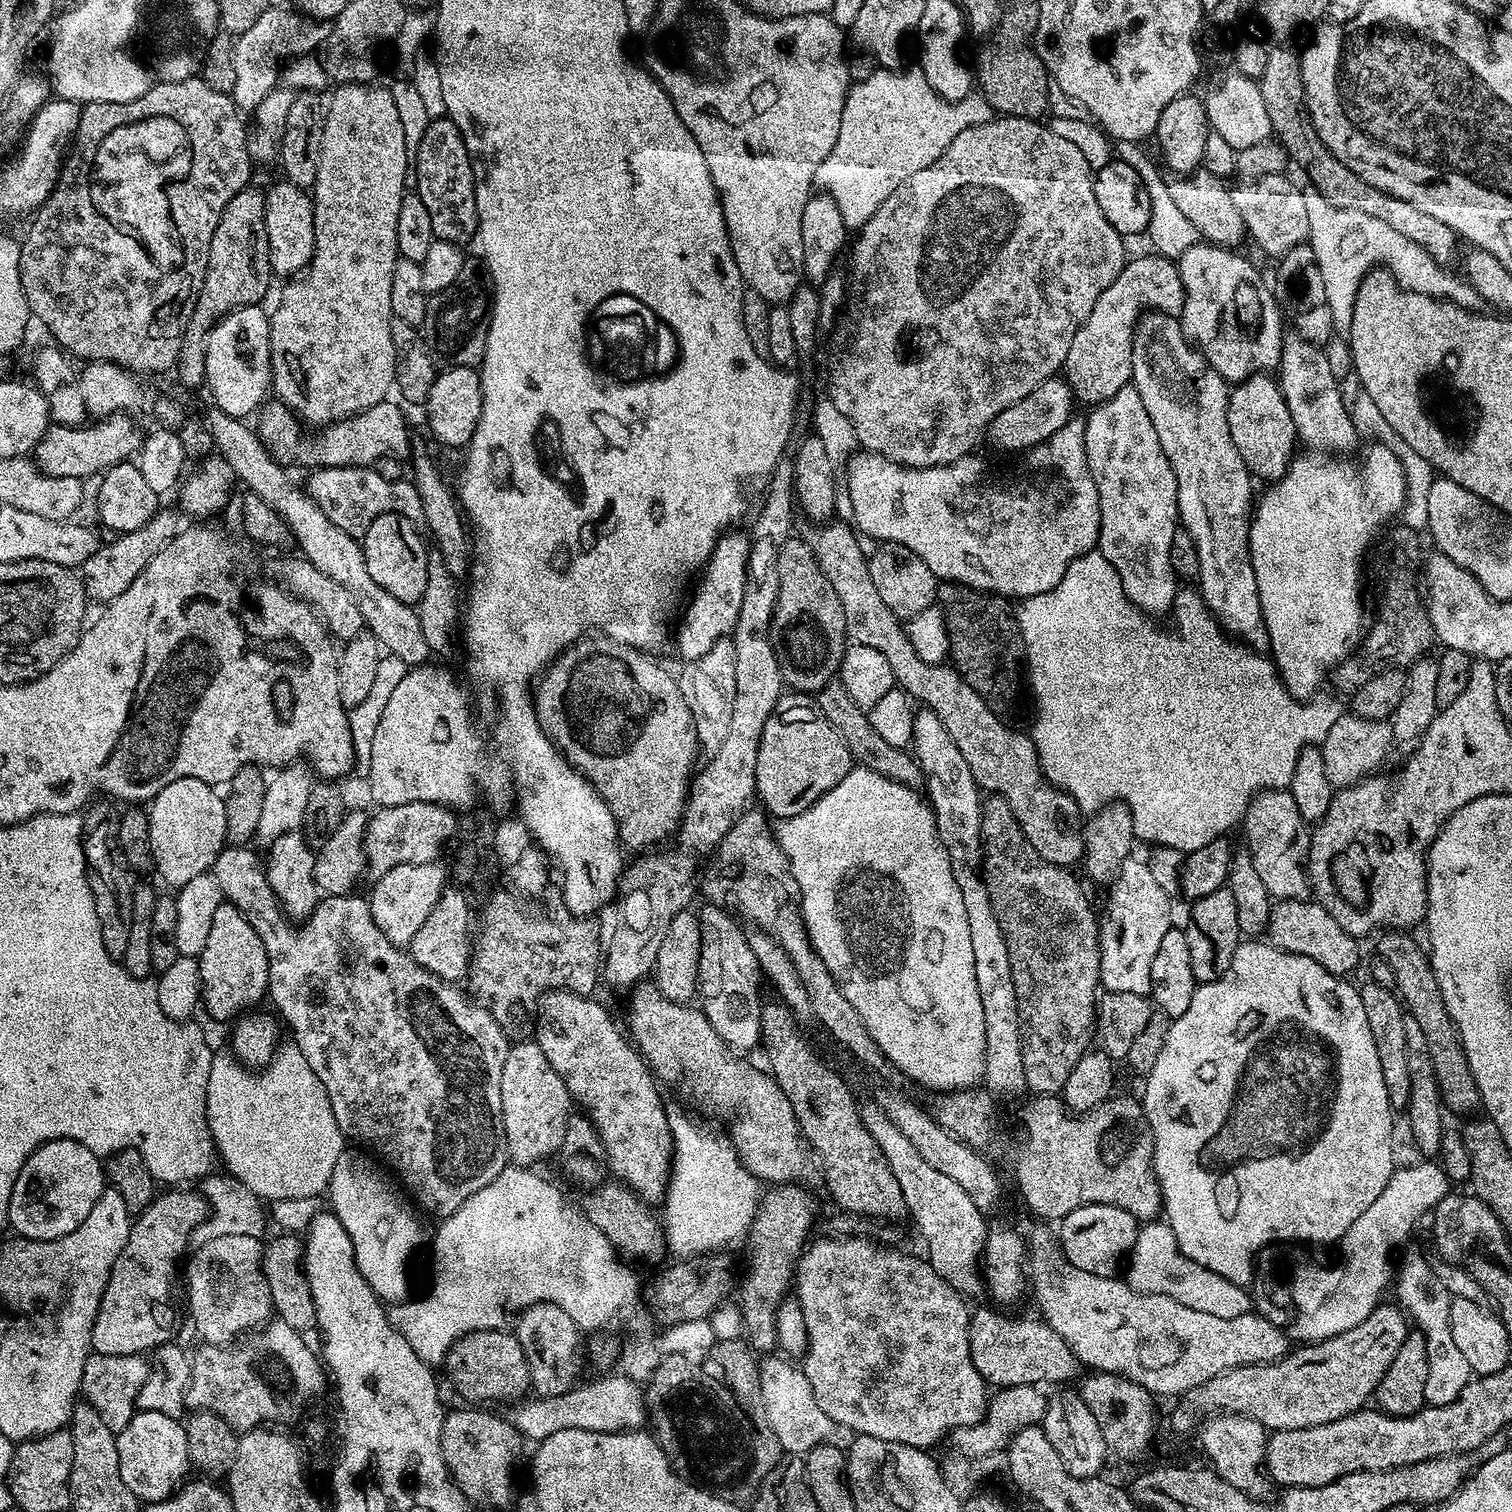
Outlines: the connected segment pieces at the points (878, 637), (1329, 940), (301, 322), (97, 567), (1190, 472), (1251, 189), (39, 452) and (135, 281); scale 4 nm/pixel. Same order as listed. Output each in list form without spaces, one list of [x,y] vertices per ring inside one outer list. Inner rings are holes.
[[[804,522],[801,528],[799,525],[798,535],[810,546],[822,574],[826,574],[830,586],[834,586],[834,594],[838,594],[838,602],[842,602],[849,641],[879,650],[886,662],[890,662],[897,685],[923,707],[938,714],[942,726],[946,726],[950,738],[954,738],[954,746],[958,746],[962,758],[966,758],[966,766],[970,766],[976,783],[985,793],[1001,796],[1008,803],[1022,834],[1026,834],[1030,846],[1034,846],[1046,862],[1061,866],[1072,866],[1075,860],[1077,863],[1084,855],[1084,841],[1078,828],[1068,824],[1064,817],[1065,793],[1045,781],[1031,735],[1024,733],[1023,736],[1007,728],[1004,725],[1007,723],[992,713],[990,706],[982,702],[955,667],[927,664],[914,654],[901,617],[895,616],[890,606],[882,602],[874,578],[870,578],[869,557],[866,552],[864,556],[857,529],[851,523],[836,523],[824,522],[817,526]]]
[[[1277,900],[1272,905],[1272,913],[1268,919],[1266,936],[1284,952],[1293,952],[1314,958],[1326,970],[1333,972],[1335,976],[1344,976],[1356,968],[1360,960],[1360,952],[1356,949],[1357,941],[1322,905],[1304,900]]]
[[[341,84],[335,90],[332,101],[326,104],[324,132],[319,142],[320,161],[317,178],[311,186],[312,209],[314,210],[314,254],[312,262],[299,278],[287,281],[284,297],[276,309],[271,309],[270,338],[268,345],[272,351],[272,387],[276,392],[275,399],[291,408],[305,425],[320,424],[327,426],[347,416],[356,416],[382,402],[393,391],[396,383],[396,363],[394,362],[394,338],[392,337],[392,307],[390,306],[390,290],[394,278],[394,266],[398,259],[398,210],[402,210],[402,202],[406,195],[404,175],[410,172],[410,150],[406,146],[406,138],[402,134],[402,121],[398,118],[398,110],[394,107],[394,98],[387,87],[376,88],[372,84]]]
[[[158,510],[150,518],[150,522],[138,526],[138,530],[117,535],[109,544],[108,541],[101,543],[99,550],[90,554],[90,558],[86,558],[86,562],[82,562],[78,569],[80,580],[84,583],[85,597],[89,601],[104,600],[103,602],[118,598],[118,594],[125,592],[130,582],[138,578],[138,574],[148,565],[150,558],[154,558],[154,554],[161,552],[182,531],[180,520],[182,521],[182,516],[179,511]]]
[[[1160,310],[1141,315],[1136,323],[1130,382],[1142,398],[1142,406],[1146,406],[1146,414],[1150,414],[1150,422],[1154,422],[1154,430],[1158,433],[1158,442],[1162,442],[1162,450],[1174,470],[1180,524],[1198,550],[1200,597],[1204,599],[1208,611],[1233,637],[1253,649],[1263,649],[1268,642],[1268,631],[1262,618],[1258,582],[1254,578],[1254,566],[1248,553],[1248,526],[1254,511],[1254,480],[1246,462],[1242,462],[1242,454],[1238,454],[1238,446],[1234,446],[1230,438],[1230,422],[1226,422],[1229,385],[1208,365],[1208,359],[1200,353],[1199,348],[1184,337],[1179,319]]]
[[[1284,174],[1260,176],[1257,180],[1240,182],[1244,184],[1235,185],[1232,188],[1234,207],[1237,208],[1238,214],[1242,214],[1245,233],[1266,255],[1273,256],[1273,258],[1284,256],[1294,246],[1305,243],[1308,239],[1308,231],[1310,230],[1310,218],[1306,215],[1306,198],[1304,197],[1304,192],[1294,181],[1287,180],[1286,177],[1287,175]]]
[[[119,412],[113,416],[105,416],[97,419],[93,428],[89,426],[77,426],[71,428],[65,424],[52,424],[42,434],[42,438],[36,444],[34,449],[34,463],[41,472],[45,472],[47,476],[54,478],[78,478],[84,480],[89,478],[97,472],[103,474],[109,468],[114,467],[116,464],[123,464],[131,461],[133,457],[139,453],[142,443],[142,431],[138,425],[132,421],[131,415]]]
[[[193,78],[183,80],[182,82],[163,82],[153,83],[142,98],[122,102],[121,104],[85,104],[80,114],[80,125],[74,137],[74,143],[67,153],[66,159],[60,169],[60,176],[56,180],[56,189],[48,196],[45,204],[36,209],[31,217],[32,225],[28,228],[28,233],[19,241],[21,250],[21,284],[25,292],[26,302],[28,303],[31,315],[48,327],[48,332],[53,336],[55,343],[69,357],[75,358],[80,362],[103,362],[106,364],[118,364],[121,368],[133,373],[140,372],[164,372],[175,365],[180,356],[180,336],[172,333],[168,327],[172,324],[172,296],[195,297],[201,286],[204,284],[204,275],[208,269],[208,255],[210,254],[210,238],[214,238],[213,224],[206,224],[210,214],[216,214],[217,218],[222,218],[222,210],[226,210],[226,202],[234,198],[243,188],[249,187],[254,171],[254,165],[251,160],[251,154],[248,152],[248,143],[250,141],[250,132],[244,129],[245,117],[239,108],[236,107],[236,101],[226,92],[214,90],[214,86],[207,84],[203,78]],[[186,132],[190,132],[192,142],[194,142],[194,154],[196,154],[196,176],[202,176],[206,182],[206,194],[202,192],[202,200],[198,200],[192,208],[184,208],[184,204],[178,206],[174,204],[176,214],[170,210],[170,200],[166,198],[166,188],[164,182],[170,178],[180,176],[186,172],[190,158],[188,158],[188,146],[186,144]],[[186,216],[194,216],[194,224],[184,224]]]

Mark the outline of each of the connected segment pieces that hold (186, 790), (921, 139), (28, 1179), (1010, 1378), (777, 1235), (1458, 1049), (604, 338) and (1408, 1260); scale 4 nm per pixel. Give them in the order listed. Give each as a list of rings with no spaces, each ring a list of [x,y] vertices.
[[[180,778],[164,786],[148,808],[150,846],[155,871],[173,889],[205,875],[226,846],[226,810],[223,795],[198,778]]]
[[[919,70],[875,71],[861,84],[853,83],[848,88],[834,150],[830,150],[816,171],[815,183],[819,187],[821,184],[826,195],[838,202],[838,210],[842,210],[844,225],[849,230],[859,230],[871,218],[874,210],[878,210],[878,206],[882,206],[882,202],[886,202],[886,198],[890,198],[890,194],[894,194],[902,182],[906,182],[906,178],[933,164],[946,150],[946,146],[950,146],[950,142],[962,134],[962,130],[975,124],[985,124],[994,116],[992,108],[980,94],[970,95],[959,102],[942,99]]]
[[[50,1140],[41,1144],[22,1166],[18,1178],[14,1182],[14,1190],[10,1194],[8,1207],[8,1224],[17,1237],[26,1240],[53,1240],[70,1234],[90,1214],[94,1202],[99,1198],[101,1189],[92,1188],[92,1180],[84,1176],[80,1180],[80,1152],[82,1145],[77,1140]]]
[[[980,1308],[977,1312],[975,1309],[971,1313],[968,1322],[970,1354],[974,1370],[978,1370],[985,1385],[996,1384],[997,1389],[1023,1384],[1045,1386],[1044,1384],[1064,1384],[1072,1379],[1075,1381],[1081,1375],[1082,1365],[1070,1346],[1066,1346],[1063,1338],[1049,1324],[1045,1324],[1043,1319],[1035,1319],[1007,1320],[988,1308]]]
[[[781,1184],[768,1191],[772,1192],[759,1197],[756,1217],[748,1229],[748,1277],[744,1280],[744,1289],[738,1300],[743,1339],[756,1354],[768,1354],[773,1351],[771,1348],[777,1347],[776,1312],[793,1287],[794,1269],[805,1247],[804,1239],[816,1220],[816,1204],[811,1194],[803,1192],[800,1186]]]
[[[1388,930],[1381,936],[1384,937],[1380,940],[1378,956],[1393,968],[1396,975],[1395,991],[1406,1005],[1407,1015],[1414,1022],[1418,1022],[1422,1030],[1428,1057],[1432,1059],[1432,1069],[1436,1071],[1436,1084],[1440,1087],[1443,1107],[1451,1115],[1453,1112],[1456,1116],[1464,1116],[1475,1108],[1479,1109],[1482,1104],[1480,1092],[1476,1088],[1474,1074],[1470,1070],[1468,1060],[1464,1056],[1464,1045],[1460,1042],[1460,1034],[1444,1005],[1429,953],[1423,947],[1420,949],[1408,937],[1411,935],[1403,931]]]
[[[612,292],[608,296],[602,297],[602,302],[598,302],[598,306],[592,312],[590,318],[586,318],[586,350],[588,351],[588,361],[594,370],[595,376],[604,376],[604,380],[612,380],[612,384],[620,384],[620,388],[636,388],[636,384],[656,384],[656,380],[668,380],[668,376],[672,376],[672,372],[680,372],[680,360],[684,360],[684,336],[680,336],[680,332],[676,332],[676,324],[672,324],[672,320],[664,320],[664,316],[660,316],[660,312],[656,312],[656,308],[652,308],[652,304],[648,304],[648,300],[640,300],[640,296],[636,296],[636,292]]]
[[[1408,1252],[1394,1276],[1394,1288],[1399,1307],[1410,1317],[1411,1323],[1426,1338],[1426,1362],[1428,1377],[1424,1391],[1425,1405],[1437,1408],[1454,1402],[1462,1394],[1473,1375],[1470,1362],[1462,1355],[1462,1350],[1454,1346],[1454,1334],[1450,1334],[1450,1306],[1454,1297],[1438,1282],[1433,1274],[1429,1259],[1420,1252]]]

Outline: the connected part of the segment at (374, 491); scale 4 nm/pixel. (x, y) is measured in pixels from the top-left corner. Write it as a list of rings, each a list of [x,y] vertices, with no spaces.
[[[322,466],[315,469],[309,476],[311,477],[308,484],[306,483],[306,490],[311,499],[340,530],[344,530],[351,537],[363,539],[371,522],[386,513],[402,514],[404,518],[409,518],[410,522],[414,522],[416,528],[423,529],[425,527],[425,510],[422,509],[422,500],[418,495],[416,485],[409,479],[386,479],[378,474],[375,467],[372,466],[328,468]]]

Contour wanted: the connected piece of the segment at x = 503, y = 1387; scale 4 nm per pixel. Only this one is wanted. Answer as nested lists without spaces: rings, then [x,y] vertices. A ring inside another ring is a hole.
[[[508,1330],[471,1332],[469,1336],[461,1336],[444,1357],[443,1367],[448,1368],[457,1394],[464,1399],[461,1401],[472,1406],[512,1406],[524,1400],[532,1387],[526,1355],[516,1335]]]

